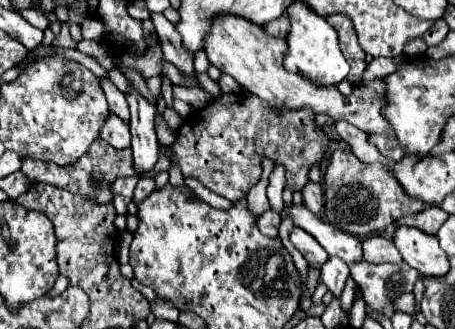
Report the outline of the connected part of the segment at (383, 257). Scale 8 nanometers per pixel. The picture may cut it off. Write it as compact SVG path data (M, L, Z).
M368 237L362 243L362 249L368 263L402 263L402 255L398 253L398 249L384 237Z

